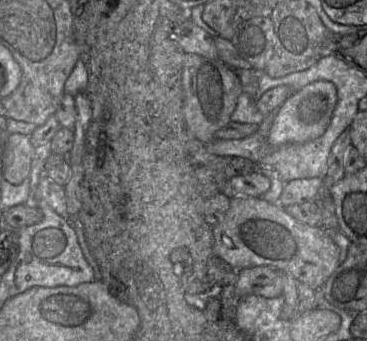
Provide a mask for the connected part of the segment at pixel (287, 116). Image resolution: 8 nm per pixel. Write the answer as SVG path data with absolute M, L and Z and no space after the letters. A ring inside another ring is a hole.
M312 82L299 91L295 91L286 101L269 114L273 115L273 121L267 142L273 147L287 144L308 142L322 136L327 129L331 112L337 102L337 91L334 86L325 82ZM312 94L323 95L328 100L325 108L314 120L302 119L302 105Z

